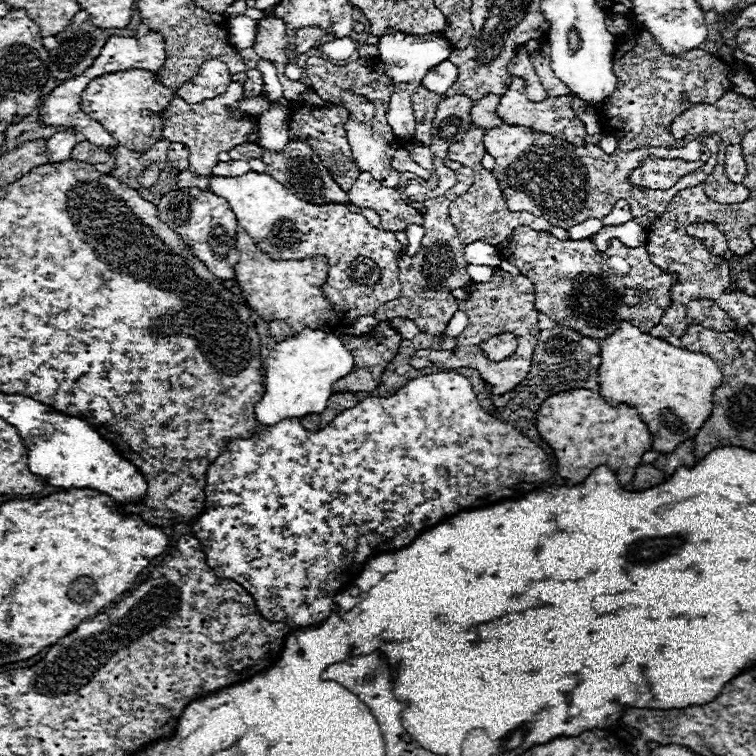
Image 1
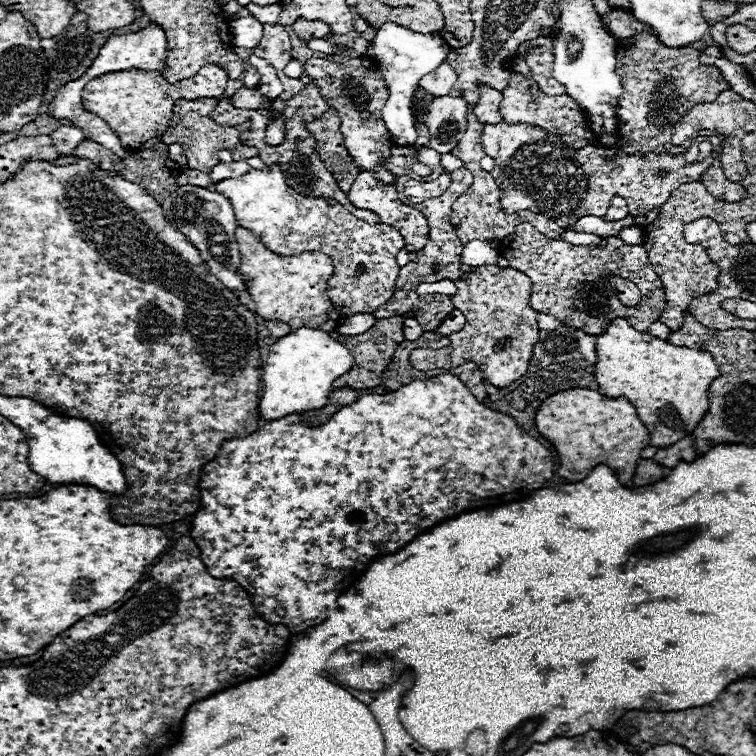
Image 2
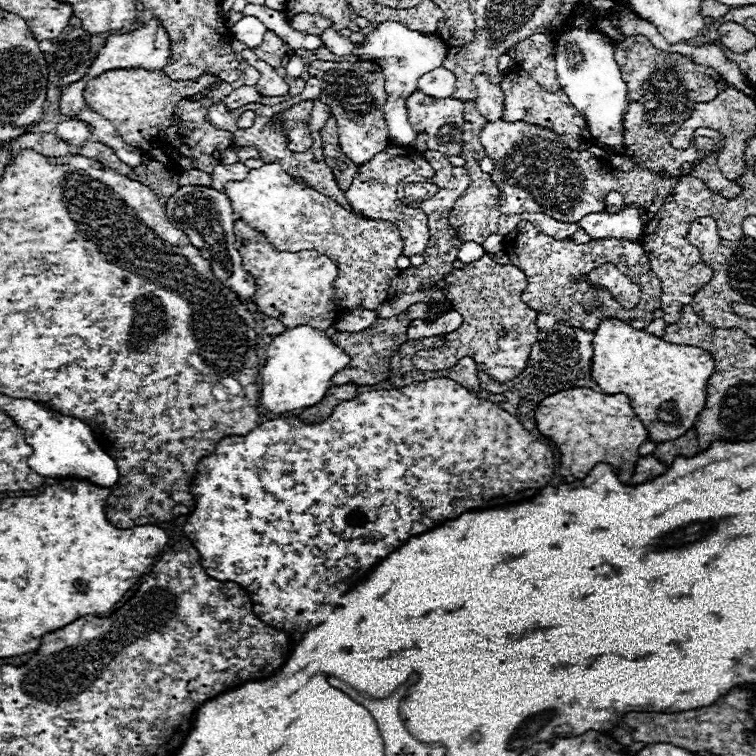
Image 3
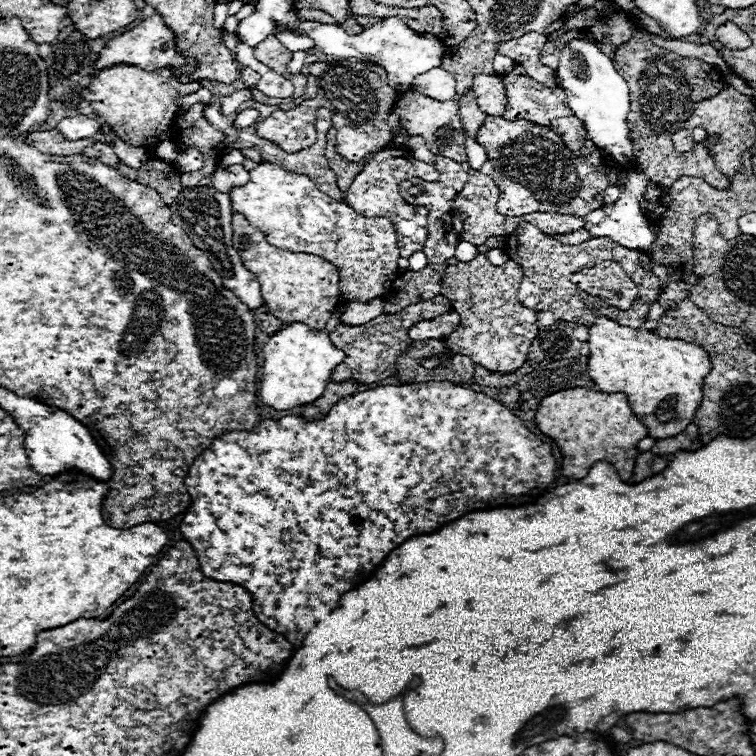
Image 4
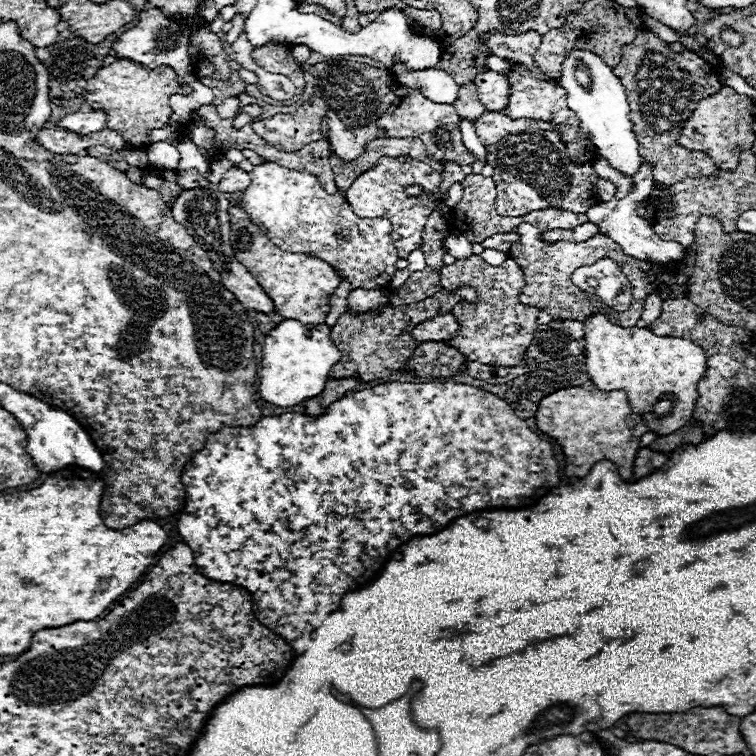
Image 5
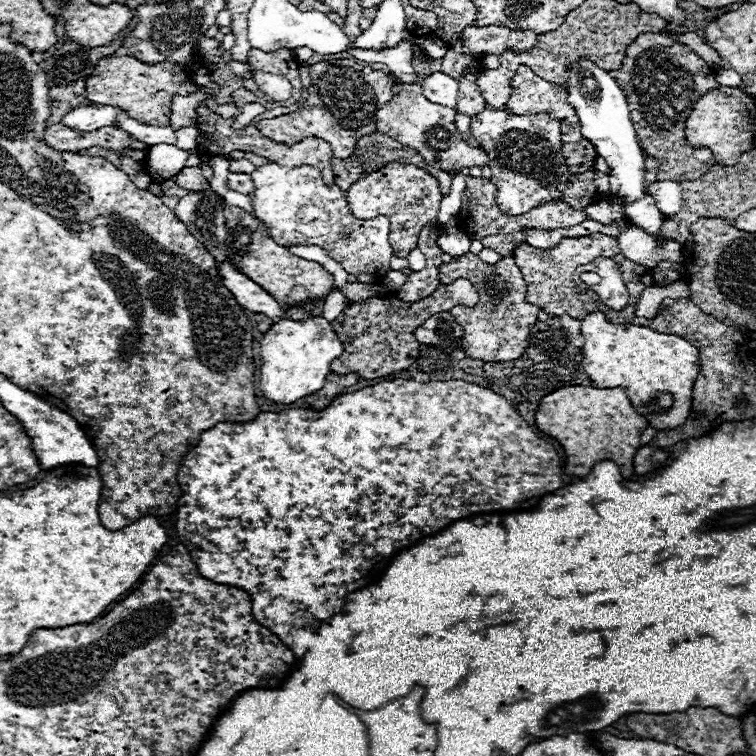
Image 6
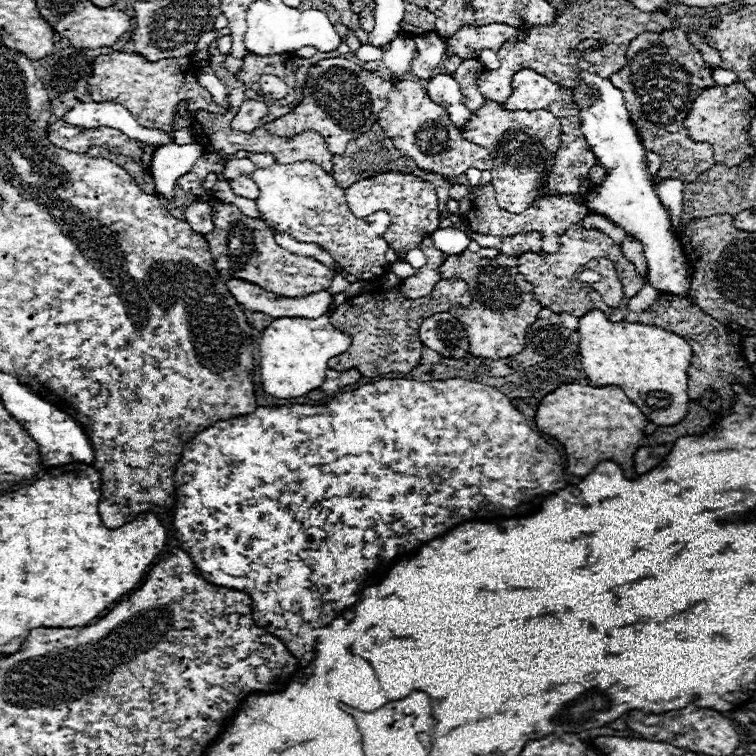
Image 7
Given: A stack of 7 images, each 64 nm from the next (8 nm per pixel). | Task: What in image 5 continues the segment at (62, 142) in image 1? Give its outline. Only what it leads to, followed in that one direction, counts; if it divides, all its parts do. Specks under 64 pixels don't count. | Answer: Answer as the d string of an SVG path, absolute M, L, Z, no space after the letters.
M92 110L92 112L72 112L68 116L64 116L58 122L60 128L76 132L76 134L92 134L92 132L100 132L106 128L106 114L100 110Z

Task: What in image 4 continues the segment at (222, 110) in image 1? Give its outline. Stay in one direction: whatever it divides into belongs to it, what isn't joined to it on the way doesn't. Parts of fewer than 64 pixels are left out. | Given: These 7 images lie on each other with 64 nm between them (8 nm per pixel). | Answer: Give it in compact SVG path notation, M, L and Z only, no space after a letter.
M194 104L186 112L178 110L176 120L170 128L170 140L176 142L180 150L194 146L204 158L202 172L212 174L226 146L224 134L214 126L210 126L208 120L204 118L204 106L206 104Z

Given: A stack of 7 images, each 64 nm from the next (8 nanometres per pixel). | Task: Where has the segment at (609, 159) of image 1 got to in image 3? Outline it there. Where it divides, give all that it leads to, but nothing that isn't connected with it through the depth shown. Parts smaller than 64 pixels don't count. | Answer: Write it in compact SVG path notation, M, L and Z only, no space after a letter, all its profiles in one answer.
M486 122L486 126L480 132L480 142L484 146L484 152L488 158L492 158L494 162L494 172L492 172L492 180L496 182L496 186L500 188L500 212L502 214L522 214L522 212L544 212L560 222L578 222L582 216L586 214L594 214L594 212L602 212L606 208L606 194L608 192L620 192L628 204L636 206L638 210L642 210L646 216L650 216L650 208L652 204L662 204L662 200L668 198L670 190L674 190L676 182L682 176L676 178L664 178L658 172L640 168L630 156L618 156L612 152L604 152L600 158L594 156L590 150L570 150L556 132L542 128L542 126L534 126L534 124L526 124L526 122Z

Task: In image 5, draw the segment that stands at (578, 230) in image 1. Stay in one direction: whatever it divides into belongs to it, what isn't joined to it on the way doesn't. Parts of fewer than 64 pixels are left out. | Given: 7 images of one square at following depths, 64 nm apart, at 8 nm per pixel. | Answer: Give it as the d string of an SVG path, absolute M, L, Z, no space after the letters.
M598 158L594 162L594 170L600 178L604 180L610 180L614 186L616 186L616 196L610 200L610 202L600 202L600 206L592 206L586 216L588 216L588 222L596 224L600 228L602 234L608 234L614 238L614 242L618 242L618 246L634 256L634 258L640 258L640 260L648 260L648 262L670 262L670 260L680 260L684 254L682 254L682 246L676 244L676 242L664 242L658 238L658 234L650 228L650 224L638 216L638 204L644 202L650 192L654 190L654 178L650 174L650 166L648 164L642 164L640 170L633 176L622 175L619 171L612 168L604 158Z

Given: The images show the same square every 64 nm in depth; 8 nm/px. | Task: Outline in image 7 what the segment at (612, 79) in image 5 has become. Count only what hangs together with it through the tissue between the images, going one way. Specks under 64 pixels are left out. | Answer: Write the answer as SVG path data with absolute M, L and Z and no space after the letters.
M582 70L578 78L580 82L572 92L574 102L580 110L582 134L590 144L598 164L606 170L606 180L590 190L586 206L596 214L612 220L616 226L624 228L644 244L644 256L648 260L648 284L652 284L656 290L666 290L676 298L688 298L690 266L686 264L686 258L682 254L680 240L672 232L670 214L664 210L656 192L652 190L646 150L636 128L630 122L624 94L610 80L600 78L594 72Z

